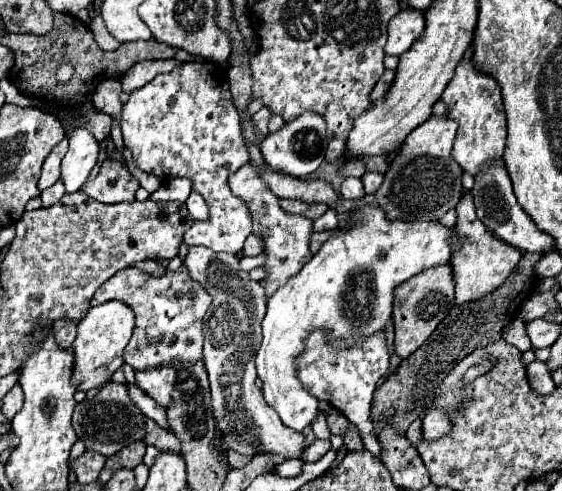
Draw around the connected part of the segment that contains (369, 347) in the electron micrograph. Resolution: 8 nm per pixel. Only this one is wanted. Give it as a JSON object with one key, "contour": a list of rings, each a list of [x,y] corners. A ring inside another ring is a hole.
{"contour":[[[312,332],[306,338],[306,350],[298,358],[298,378],[300,382],[320,400],[332,404],[336,410],[340,410],[358,430],[364,442],[364,448],[380,460],[380,442],[374,436],[374,424],[370,418],[370,406],[372,406],[372,394],[376,390],[378,380],[388,370],[388,348],[384,332],[378,332],[364,340],[362,344],[354,344],[348,350],[332,348],[326,340],[324,332]]]}

